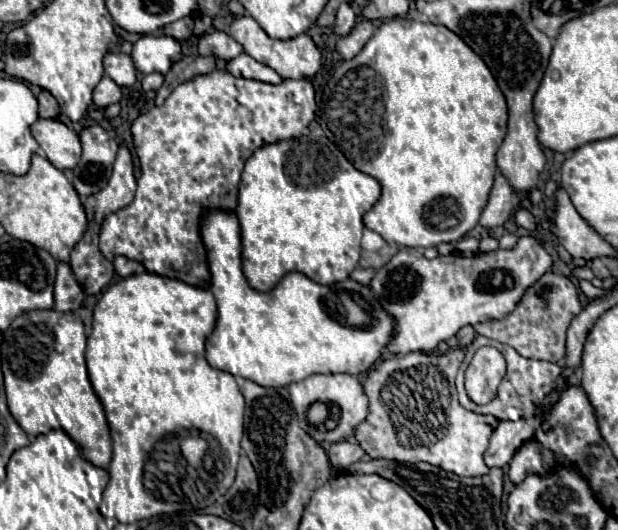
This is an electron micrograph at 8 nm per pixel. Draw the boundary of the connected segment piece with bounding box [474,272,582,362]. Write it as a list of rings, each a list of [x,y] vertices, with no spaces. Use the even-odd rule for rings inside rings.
[[[546,272],[524,292],[520,302],[508,316],[504,316],[502,320],[488,320],[488,322],[476,324],[474,330],[480,336],[512,346],[524,358],[560,362],[566,354],[568,324],[580,310],[582,310],[582,304],[580,304],[578,288],[574,286],[574,282],[564,274]]]

